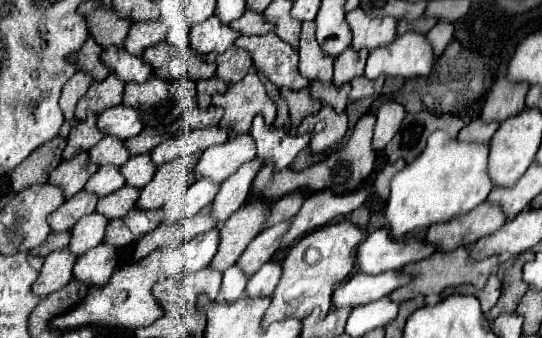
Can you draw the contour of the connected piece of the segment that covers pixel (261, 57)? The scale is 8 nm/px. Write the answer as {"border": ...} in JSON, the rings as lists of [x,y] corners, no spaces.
{"border":[[[268,32],[260,38],[238,36],[234,46],[246,48],[252,54],[256,70],[266,74],[278,88],[288,86],[290,90],[300,90],[310,84],[310,80],[298,72],[298,50],[280,40],[276,32]]]}

